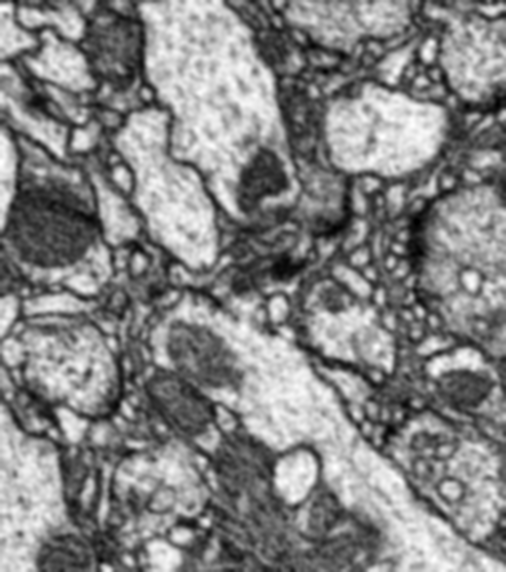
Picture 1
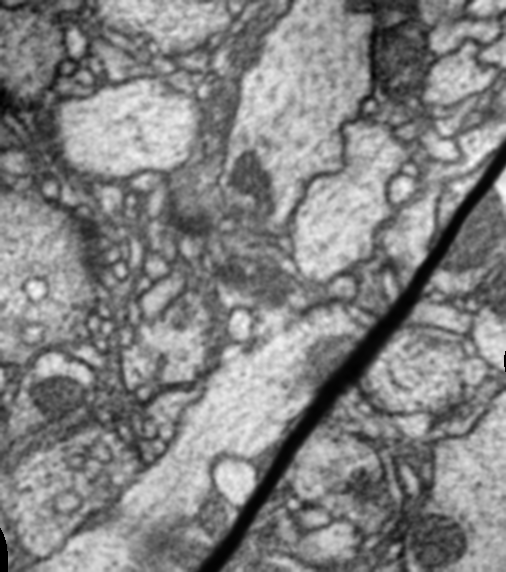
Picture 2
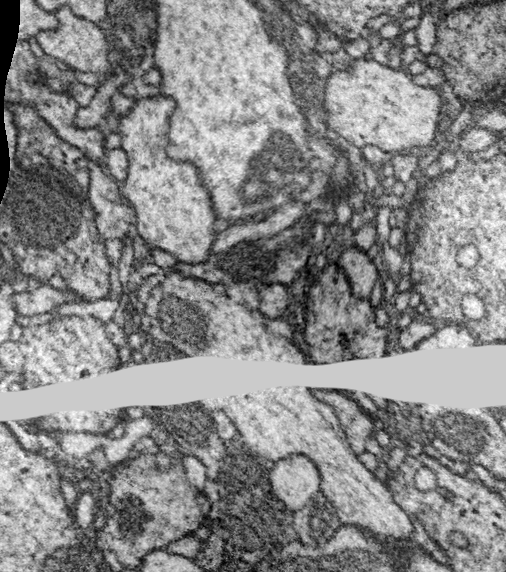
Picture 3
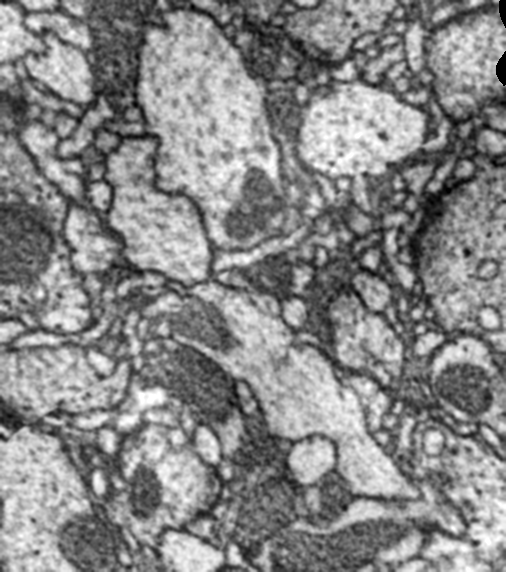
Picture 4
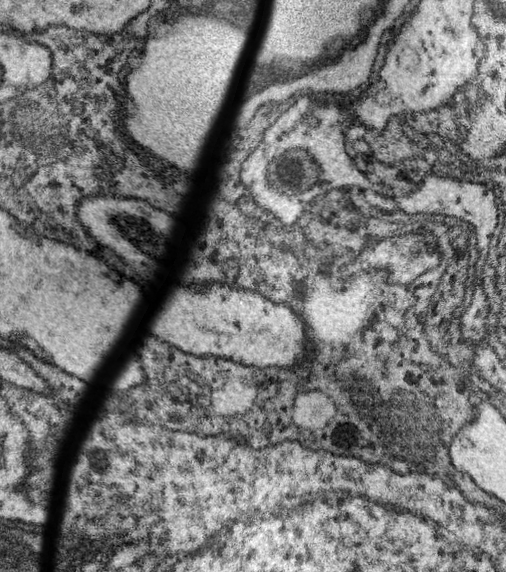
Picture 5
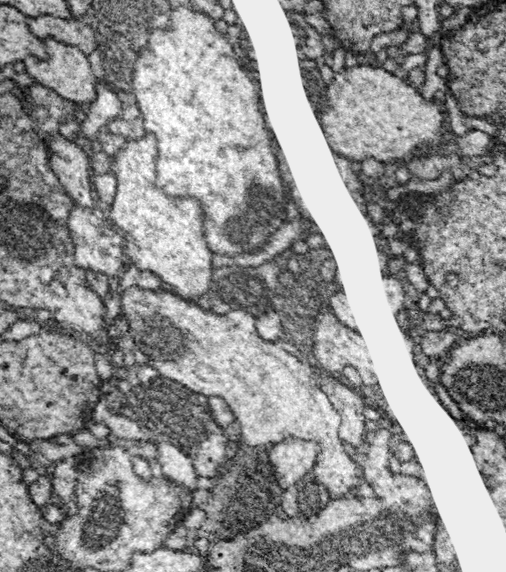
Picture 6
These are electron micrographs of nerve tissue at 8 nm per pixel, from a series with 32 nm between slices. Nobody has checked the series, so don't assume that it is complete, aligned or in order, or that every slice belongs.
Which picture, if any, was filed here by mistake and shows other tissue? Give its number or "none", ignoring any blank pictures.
5

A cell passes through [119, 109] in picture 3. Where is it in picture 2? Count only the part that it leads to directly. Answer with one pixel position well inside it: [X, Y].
[407, 132]

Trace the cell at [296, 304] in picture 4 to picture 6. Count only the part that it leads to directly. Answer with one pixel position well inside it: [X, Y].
[270, 327]

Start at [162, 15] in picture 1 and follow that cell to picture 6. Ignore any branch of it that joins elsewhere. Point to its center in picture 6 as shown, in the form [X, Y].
[211, 142]

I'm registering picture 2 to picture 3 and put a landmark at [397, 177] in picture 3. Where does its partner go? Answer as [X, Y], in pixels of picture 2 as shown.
[118, 207]

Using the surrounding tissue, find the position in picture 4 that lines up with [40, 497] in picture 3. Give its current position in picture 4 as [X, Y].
[54, 467]

